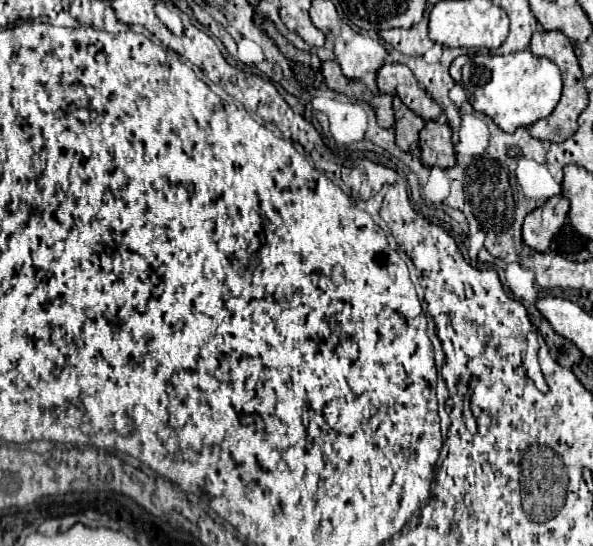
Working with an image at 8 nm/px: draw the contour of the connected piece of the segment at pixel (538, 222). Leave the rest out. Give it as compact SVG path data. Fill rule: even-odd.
M563 196L549 198L543 206L529 212L523 222L523 242L535 252L547 252L553 236L563 226L569 212L569 202Z

